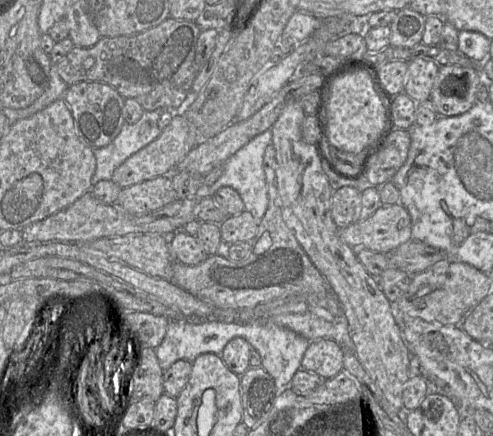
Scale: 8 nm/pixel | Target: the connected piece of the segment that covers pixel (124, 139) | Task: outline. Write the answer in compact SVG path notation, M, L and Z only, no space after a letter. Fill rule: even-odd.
M161 108L153 111L144 110L136 123L124 123L119 134L107 146L93 148L96 168L91 179L92 186L102 180L111 180L116 168L160 135L162 130L159 129L157 121L165 111L168 110ZM144 123L149 123L151 130L148 134L140 135L139 130Z

